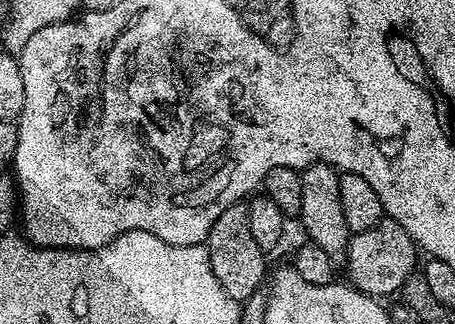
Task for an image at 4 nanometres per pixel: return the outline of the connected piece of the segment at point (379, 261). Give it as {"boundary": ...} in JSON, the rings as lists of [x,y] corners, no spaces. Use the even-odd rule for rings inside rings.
{"boundary":[[[385,219],[374,223],[370,231],[351,234],[348,238],[348,269],[347,284],[353,285],[358,291],[377,299],[385,299],[393,293],[399,294],[400,288],[406,283],[411,273],[417,272],[418,250],[415,243],[402,231],[397,221]]]}

